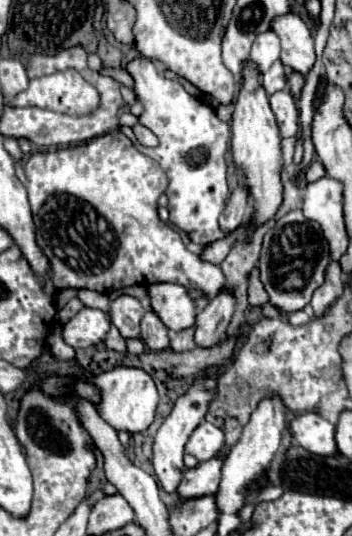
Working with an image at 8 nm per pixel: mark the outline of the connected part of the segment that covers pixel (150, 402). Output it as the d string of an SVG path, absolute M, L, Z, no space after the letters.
M121 365L97 377L89 377L87 381L95 383L101 389L101 403L97 405L97 413L117 431L127 429L131 433L139 433L139 431L145 431L153 423L155 409L159 403L159 393L157 393L153 377L147 371L139 367Z

